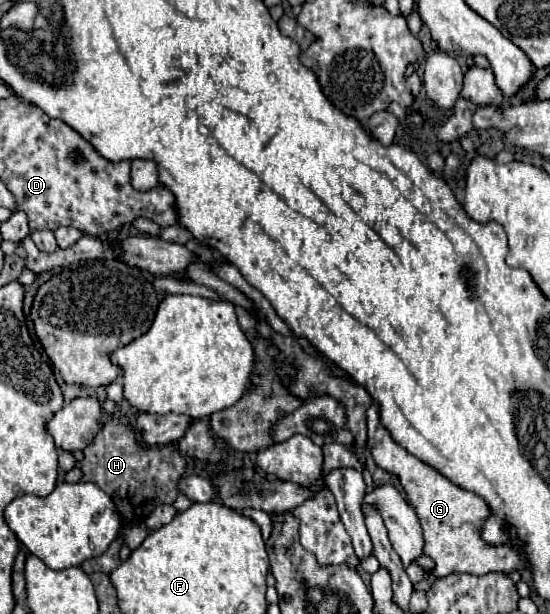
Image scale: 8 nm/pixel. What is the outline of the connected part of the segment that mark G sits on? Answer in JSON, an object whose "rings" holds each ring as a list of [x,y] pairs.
{"rings":[[[373,403],[367,409],[367,427],[369,427],[369,439],[367,447],[371,449],[371,455],[375,463],[385,469],[387,473],[393,473],[399,477],[403,491],[407,495],[409,505],[415,509],[419,523],[423,527],[425,537],[425,555],[429,555],[437,567],[433,573],[415,583],[415,589],[429,591],[433,583],[441,577],[447,577],[451,573],[471,573],[471,575],[487,575],[493,571],[515,571],[525,567],[523,555],[519,555],[513,545],[501,545],[501,547],[489,547],[481,539],[481,525],[489,515],[489,509],[485,501],[457,485],[453,485],[449,479],[445,479],[439,471],[433,467],[421,463],[417,457],[409,455],[401,445],[397,445],[391,435],[385,431],[385,427],[379,421],[379,407]]]}

